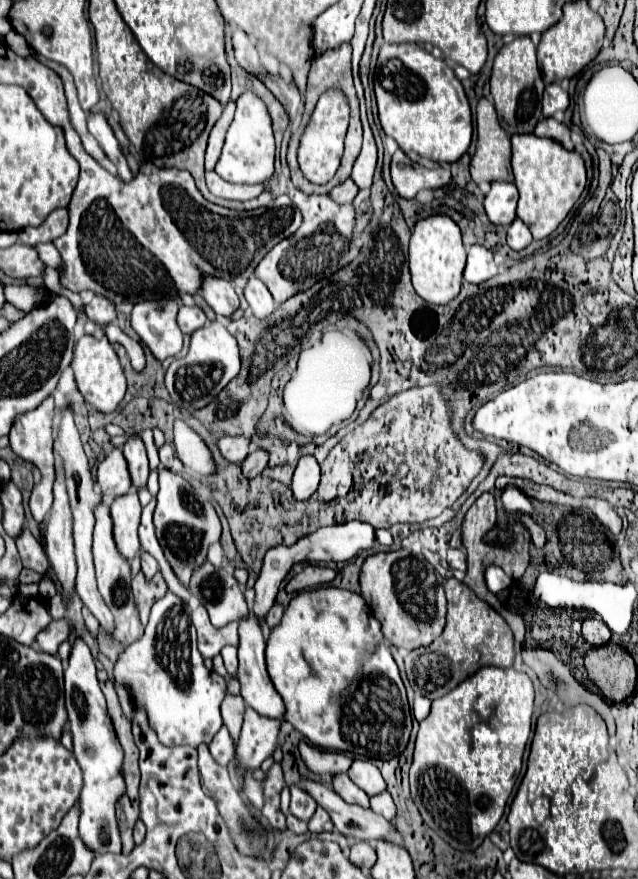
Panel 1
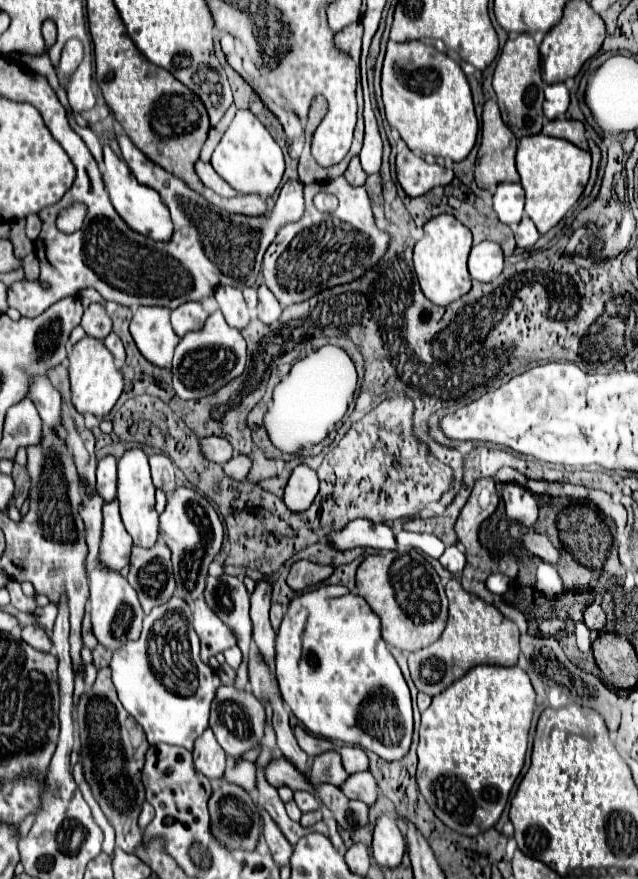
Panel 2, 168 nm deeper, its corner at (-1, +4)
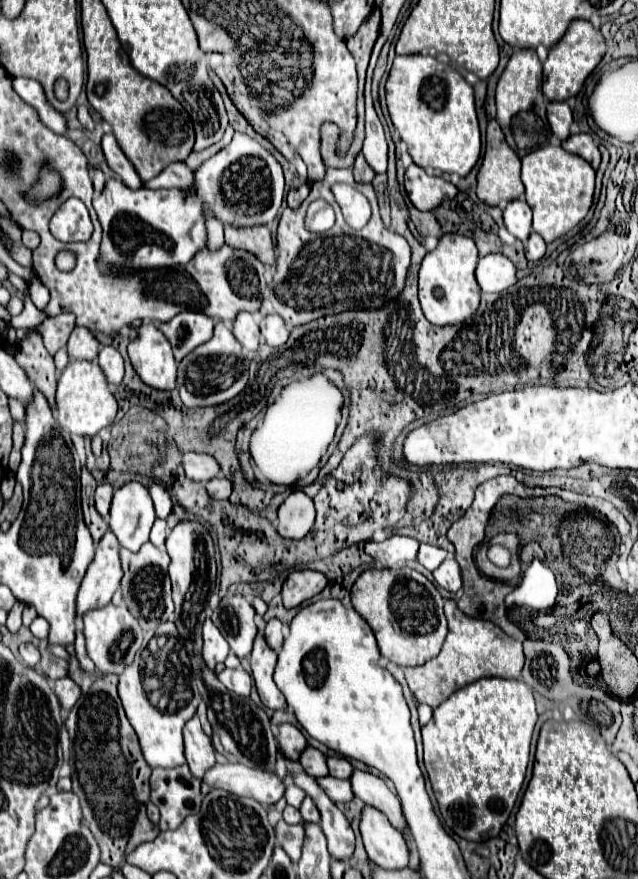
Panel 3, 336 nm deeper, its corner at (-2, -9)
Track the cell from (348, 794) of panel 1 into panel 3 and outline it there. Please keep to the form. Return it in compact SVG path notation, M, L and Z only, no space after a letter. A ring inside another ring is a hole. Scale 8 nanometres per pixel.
M308 747L302 757L300 757L300 763L302 767L306 769L306 773L310 773L312 777L328 777L330 771L328 771L328 765L326 765L326 755L314 747Z

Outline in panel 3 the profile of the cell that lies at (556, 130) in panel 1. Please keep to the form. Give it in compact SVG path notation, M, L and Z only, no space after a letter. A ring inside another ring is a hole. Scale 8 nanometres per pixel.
M578 133L578 135L570 135L566 141L562 141L562 149L566 149L568 153L580 155L582 159L586 159L594 169L598 169L600 165L600 151L594 145L592 135L586 133Z

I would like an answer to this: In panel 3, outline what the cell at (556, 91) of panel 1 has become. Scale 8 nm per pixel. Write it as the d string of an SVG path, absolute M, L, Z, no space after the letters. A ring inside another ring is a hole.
M554 101L554 103L548 103L548 123L550 123L550 129L552 133L558 137L558 139L566 139L568 137L568 129L572 125L572 111L568 107L566 101Z

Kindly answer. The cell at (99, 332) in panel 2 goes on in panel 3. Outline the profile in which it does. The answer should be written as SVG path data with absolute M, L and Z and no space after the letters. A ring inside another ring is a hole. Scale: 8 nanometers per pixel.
M76 327L68 339L68 355L70 359L88 359L88 361L96 361L98 359L98 349L100 343L94 335L94 331L84 329L84 327Z

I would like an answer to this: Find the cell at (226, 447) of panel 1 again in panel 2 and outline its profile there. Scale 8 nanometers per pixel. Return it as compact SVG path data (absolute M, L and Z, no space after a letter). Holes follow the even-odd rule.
M209 436L209 438L199 440L199 448L201 448L203 456L215 464L225 464L227 460L233 458L231 444L227 444L227 440L219 438L219 436Z

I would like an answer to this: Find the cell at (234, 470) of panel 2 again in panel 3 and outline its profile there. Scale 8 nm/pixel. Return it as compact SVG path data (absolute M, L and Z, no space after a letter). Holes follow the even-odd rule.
M218 475L206 483L208 495L216 499L228 499L232 495L232 481L226 475Z

